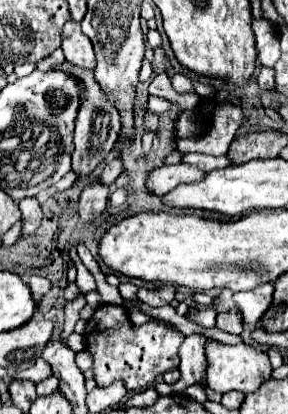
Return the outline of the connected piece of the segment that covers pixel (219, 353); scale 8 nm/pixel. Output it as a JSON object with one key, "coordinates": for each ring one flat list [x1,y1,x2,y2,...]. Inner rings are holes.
{"coordinates":[[218,341,206,343,206,359,208,359,208,377,210,377,210,389,216,393,228,393,228,391,242,391,242,393,254,393,258,391,268,379,272,379,272,365,268,359,268,353,258,347,250,347,246,343,242,345,222,345]]}

